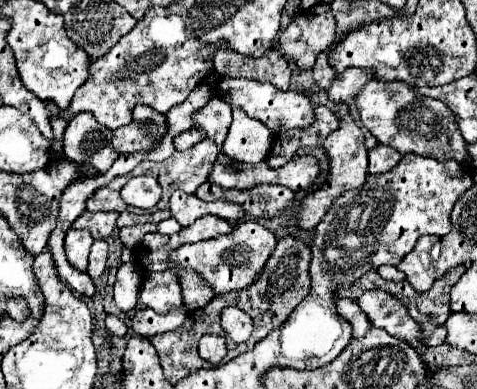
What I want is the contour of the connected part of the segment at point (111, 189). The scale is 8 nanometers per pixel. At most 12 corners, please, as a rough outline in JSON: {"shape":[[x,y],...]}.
{"shape":[[115,178],[87,200],[89,212],[145,214],[146,210],[127,206],[119,190],[129,180]]}

